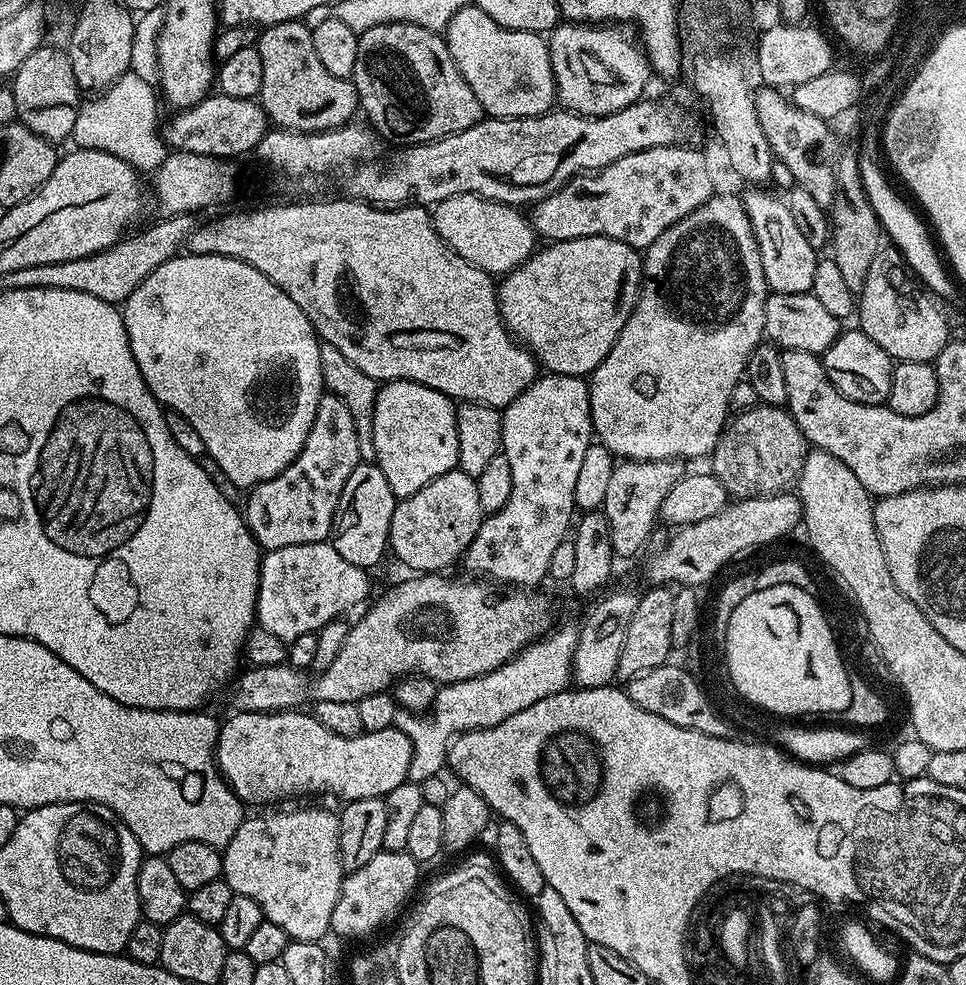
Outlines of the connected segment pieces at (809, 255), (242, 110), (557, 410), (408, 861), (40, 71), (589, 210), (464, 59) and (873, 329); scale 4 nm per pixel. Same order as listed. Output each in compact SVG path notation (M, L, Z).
M752 186L742 196L744 213L752 223L752 232L762 254L762 268L766 274L766 282L772 292L778 294L808 294L814 282L814 266L818 259L817 249L806 242L798 225L794 222L794 214L790 214L787 203L779 195L771 196L763 187Z
M209 94L199 100L194 106L177 111L176 116L168 125L162 128L162 137L169 149L190 154L202 154L203 156L218 156L221 158L236 158L243 152L251 153L262 142L262 138L270 131L270 121L264 107L255 99L243 100L242 98L230 98L219 94Z
M544 374L502 409L502 455L510 462L510 498L504 508L481 519L478 534L474 534L462 557L462 565L468 571L465 573L504 586L536 586L540 579L548 576L554 549L566 539L573 527L572 512L577 511L574 485L582 458L594 443L588 386L589 381L582 376Z
M381 850L358 870L345 875L340 887L340 897L334 906L331 931L356 940L359 936L368 936L375 928L380 928L404 903L408 895L416 888L416 879L422 872L421 865L406 851L385 852Z
M41 46L34 50L34 54L22 62L22 66L11 77L10 87L18 106L17 121L56 146L59 140L68 140L73 135L75 120L82 105L82 90L76 84L67 51L60 49L59 52L56 48L48 47Z
M692 146L626 154L626 158L610 162L610 166L572 177L557 192L531 205L532 229L548 242L605 236L629 248L647 250L666 229L701 208L714 195L707 158L688 147Z
M470 2L454 18L450 18L447 28L442 35L448 44L450 58L458 66L462 78L474 90L474 98L478 98L481 109L489 117L501 120L513 120L514 118L530 118L531 116L543 116L553 111L556 99L556 83L554 82L554 70L550 66L550 50L547 39L539 32L523 32L506 26L498 26L486 10L482 10L474 2Z
M884 246L878 254L874 254L874 262L870 262L870 274L866 274L862 290L858 293L858 328L874 342L878 342L878 346L882 346L882 350L886 350L886 354L892 357L893 361L917 360L927 364L935 361L940 351L950 342L948 324L936 306L937 301L925 291L920 280L913 275L899 249Z

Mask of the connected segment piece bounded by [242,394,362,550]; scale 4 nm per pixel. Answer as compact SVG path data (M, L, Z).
M335 395L321 396L310 434L298 458L294 458L282 474L257 484L247 493L248 505L243 505L242 515L261 549L325 543L331 537L332 519L336 513L332 504L338 506L346 478L354 474L361 462L358 431L346 403Z

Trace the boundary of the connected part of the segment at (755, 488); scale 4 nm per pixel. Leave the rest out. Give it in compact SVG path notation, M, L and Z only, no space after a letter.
M757 404L748 411L737 413L721 432L715 450L710 454L712 460L711 473L716 476L723 486L735 499L748 499L756 496L769 496L781 493L784 488L797 481L808 446L801 428L794 422L785 407L779 405Z

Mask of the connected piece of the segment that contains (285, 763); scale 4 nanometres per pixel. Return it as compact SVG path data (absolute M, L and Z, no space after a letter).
M289 710L287 712L236 712L228 721L220 724L220 734L216 737L216 766L224 781L232 788L232 793L245 805L268 804L271 800L284 800L287 796L300 796L303 792L333 792L341 796L341 801L347 802L358 798L374 798L375 796L387 797L394 786L405 783L408 780L408 767L412 761L412 744L395 726L386 730L374 730L373 732L361 732L354 738L342 738L338 734L330 734L322 722L316 720L315 715L304 713L304 710Z

